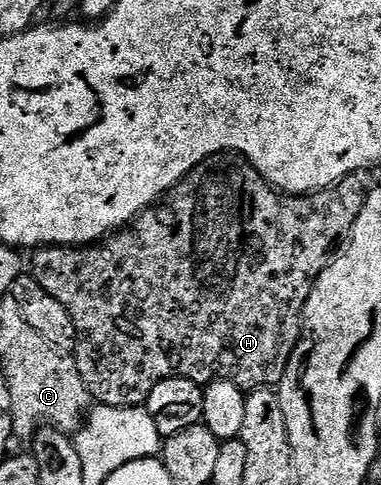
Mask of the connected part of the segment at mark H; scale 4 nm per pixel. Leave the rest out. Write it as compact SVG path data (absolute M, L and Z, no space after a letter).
M228 152L215 154L207 158L193 172L189 172L166 196L144 210L130 226L112 233L102 244L90 246L44 246L36 249L29 258L29 273L38 280L41 288L53 296L60 304L69 308L73 324L77 324L79 343L75 346L73 357L79 366L81 376L87 385L87 391L96 403L104 406L138 406L146 403L149 392L161 384L161 380L170 378L188 378L198 386L206 387L213 382L232 382L238 390L250 392L264 388L278 387L285 376L285 368L299 343L299 333L303 331L303 309L309 300L313 284L325 272L337 247L346 243L351 229L361 216L365 197L365 186L358 177L342 178L334 186L318 190L312 194L285 194L270 186L261 172L241 154Z

